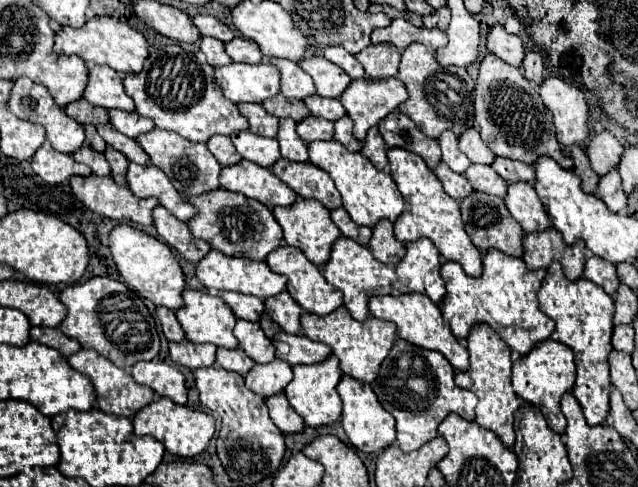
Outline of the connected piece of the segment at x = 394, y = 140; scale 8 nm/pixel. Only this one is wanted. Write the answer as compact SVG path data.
M394 111L378 125L378 129L388 147L400 147L420 155L432 171L436 169L436 163L442 161L438 141L426 137L420 131L420 127L412 119L408 119L404 113Z

